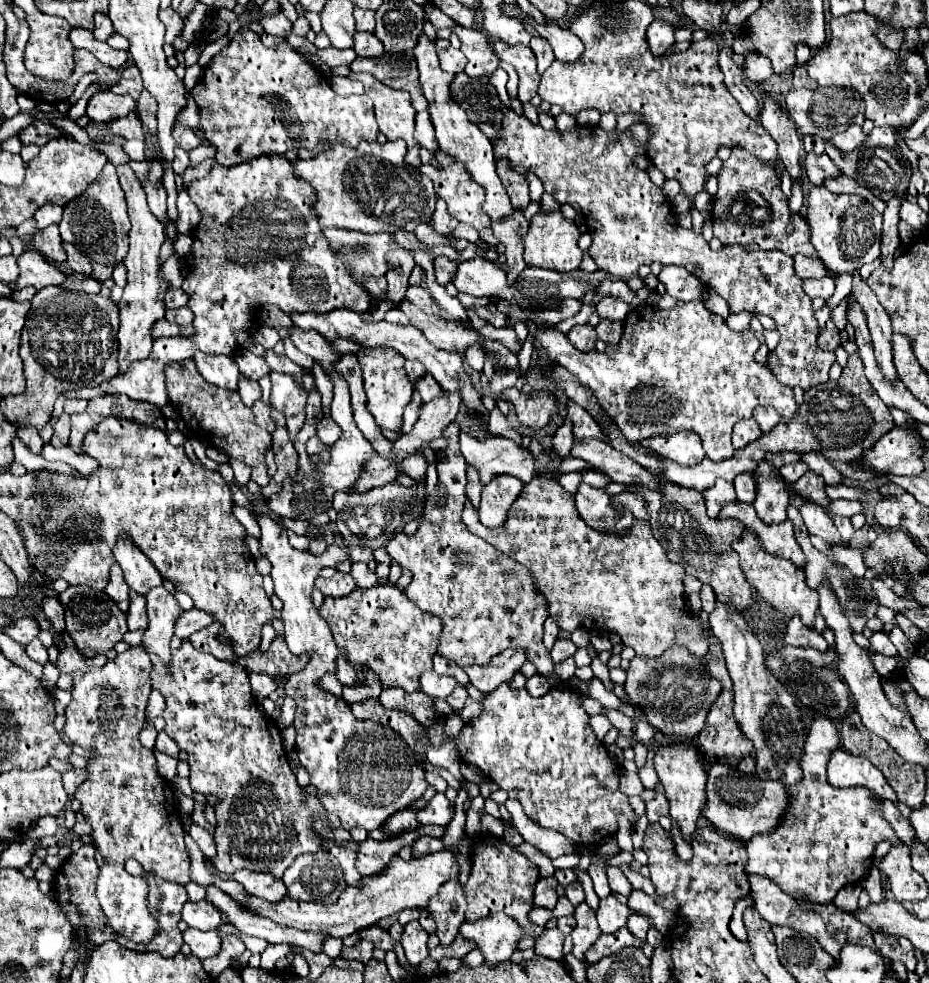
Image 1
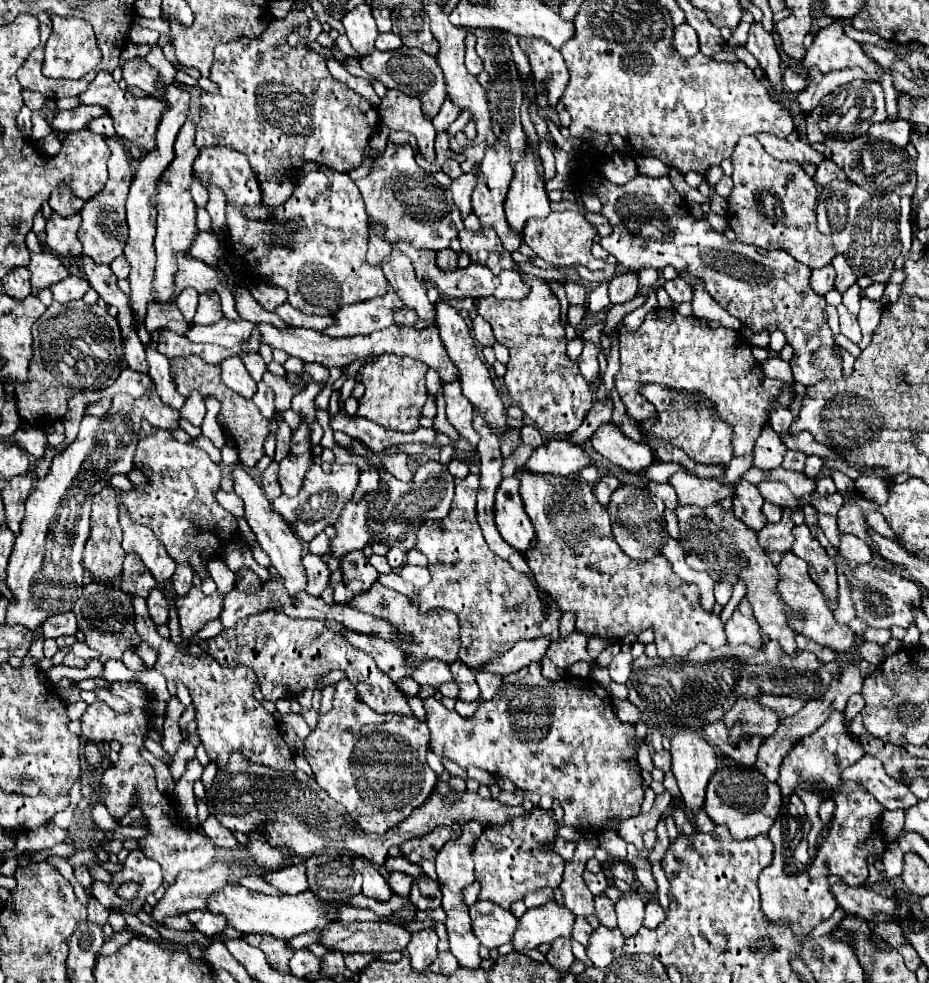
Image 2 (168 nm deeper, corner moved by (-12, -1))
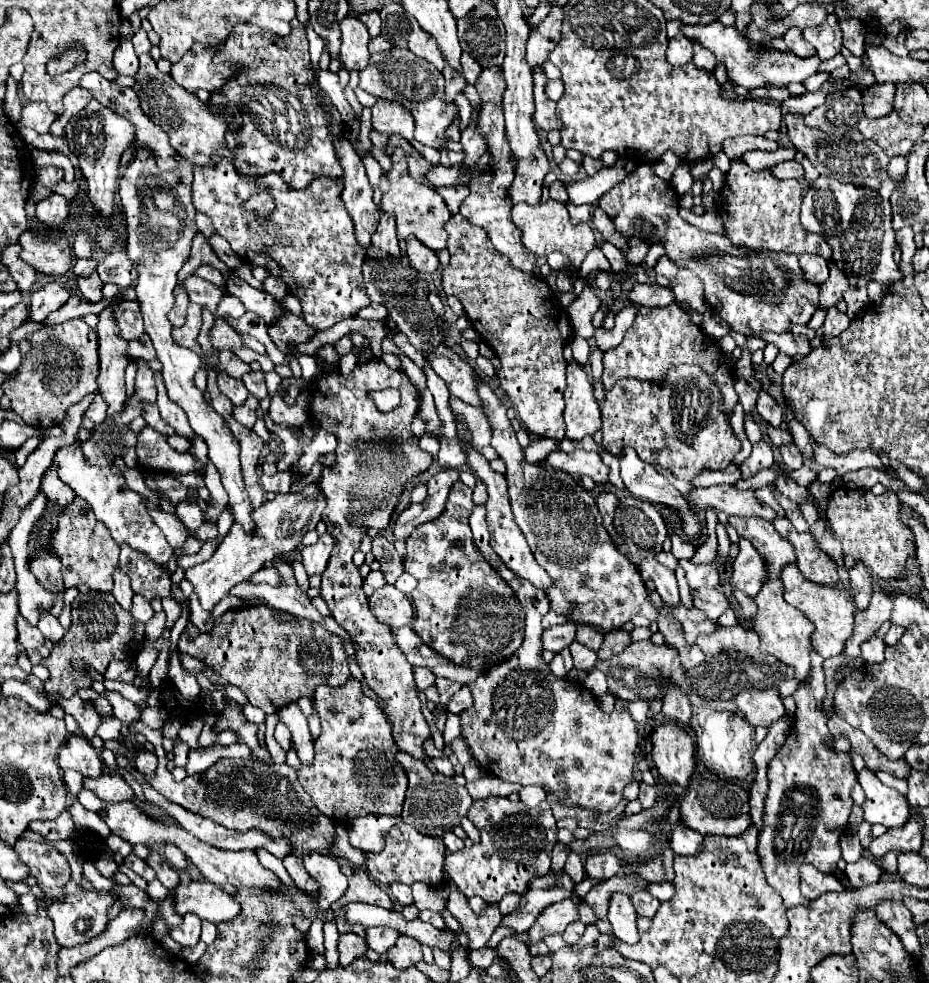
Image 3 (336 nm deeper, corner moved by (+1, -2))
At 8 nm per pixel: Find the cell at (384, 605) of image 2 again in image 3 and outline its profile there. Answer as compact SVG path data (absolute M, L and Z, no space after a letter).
M371 571L371 573L367 575L367 579L363 581L363 591L365 591L367 595L371 595L375 589L383 587L385 583L387 583L387 581L385 581L385 577L383 577L381 571Z

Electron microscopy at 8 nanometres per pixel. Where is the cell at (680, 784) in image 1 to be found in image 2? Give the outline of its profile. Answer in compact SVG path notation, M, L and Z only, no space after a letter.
M682 730L672 738L672 772L678 780L678 788L684 806L690 812L698 812L704 806L706 786L716 772L714 748L692 730Z

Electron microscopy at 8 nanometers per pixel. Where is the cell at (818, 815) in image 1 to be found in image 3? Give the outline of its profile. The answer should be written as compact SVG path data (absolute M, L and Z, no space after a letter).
M813 651L811 655L811 677L805 687L799 687L793 693L797 701L795 711L795 723L789 733L789 739L785 745L777 751L777 755L769 763L769 797L765 801L765 831L759 833L759 859L763 865L763 871L767 875L767 883L781 895L785 907L805 905L809 899L799 899L799 865L801 863L813 863L817 869L825 869L827 873L837 867L837 861L841 859L841 847L839 837L847 829L849 813L851 813L851 789L857 783L855 771L851 765L851 755L837 755L829 751L823 745L825 737L829 735L827 729L827 717L821 711L821 701L825 697L825 675L823 675L823 659Z

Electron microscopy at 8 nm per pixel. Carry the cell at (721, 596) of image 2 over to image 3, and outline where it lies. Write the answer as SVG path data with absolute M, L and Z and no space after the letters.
M687 559L681 561L687 581L691 589L701 589L701 587L719 587L719 573L713 565L693 565Z

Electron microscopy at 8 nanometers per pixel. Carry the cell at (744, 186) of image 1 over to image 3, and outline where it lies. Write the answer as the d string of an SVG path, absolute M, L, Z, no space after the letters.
M739 159L731 161L731 169L725 175L725 185L717 197L717 213L723 219L725 233L727 237L737 245L737 247L747 247L753 251L775 251L775 253L815 253L825 259L831 259L831 247L829 243L817 235L809 233L801 221L799 221L799 211L801 211L801 201L803 201L803 187L799 181L789 179L781 181L769 171L753 171Z

